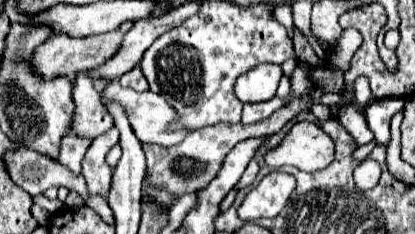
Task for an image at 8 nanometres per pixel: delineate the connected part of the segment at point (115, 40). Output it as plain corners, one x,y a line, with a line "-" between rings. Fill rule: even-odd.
123,22
119,28
105,32
105,34
97,34
97,36
87,36
87,38
69,38
65,34
55,34
49,38
49,42
43,42
41,46
37,46
37,50
33,50
33,56
29,58
31,70
43,78
43,80
51,80
57,76
75,76
79,72
85,70
93,70
97,66
101,66
101,62
109,60
121,46
121,40
125,36
125,32
133,26
133,22

